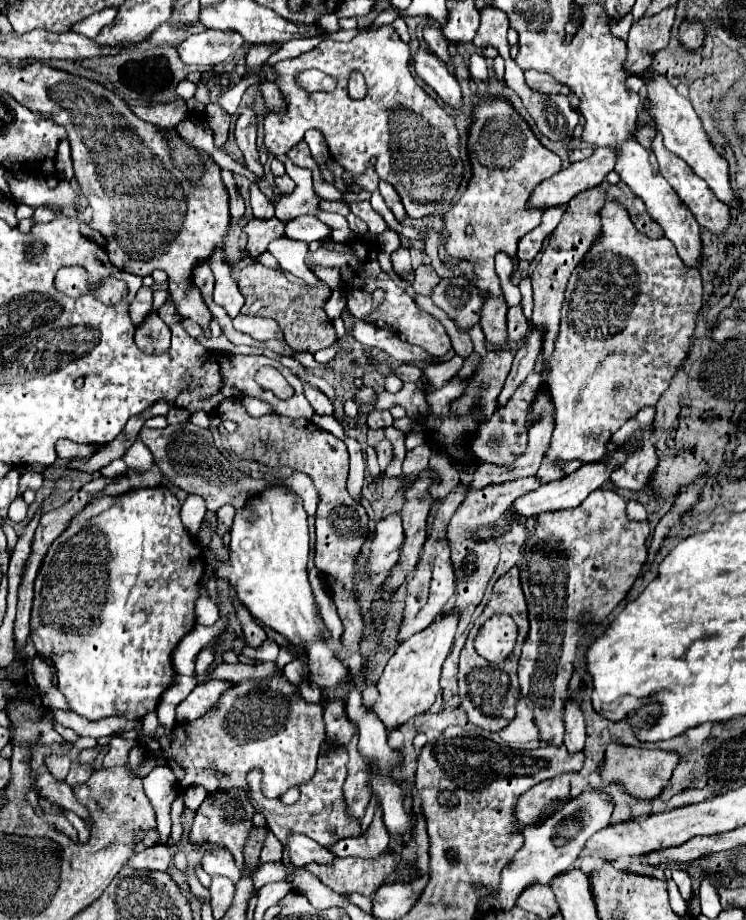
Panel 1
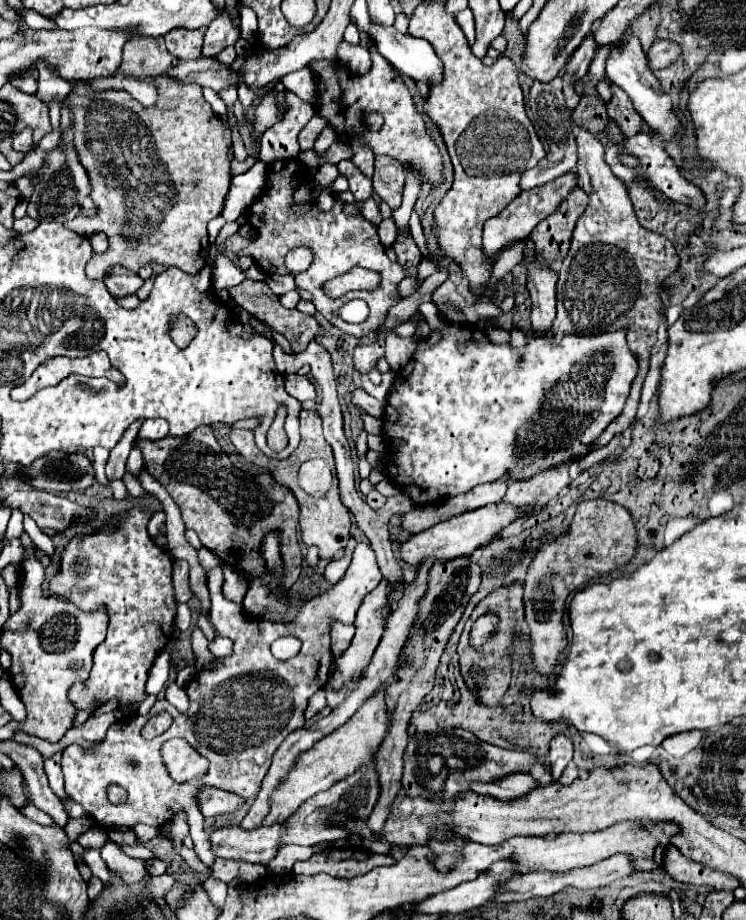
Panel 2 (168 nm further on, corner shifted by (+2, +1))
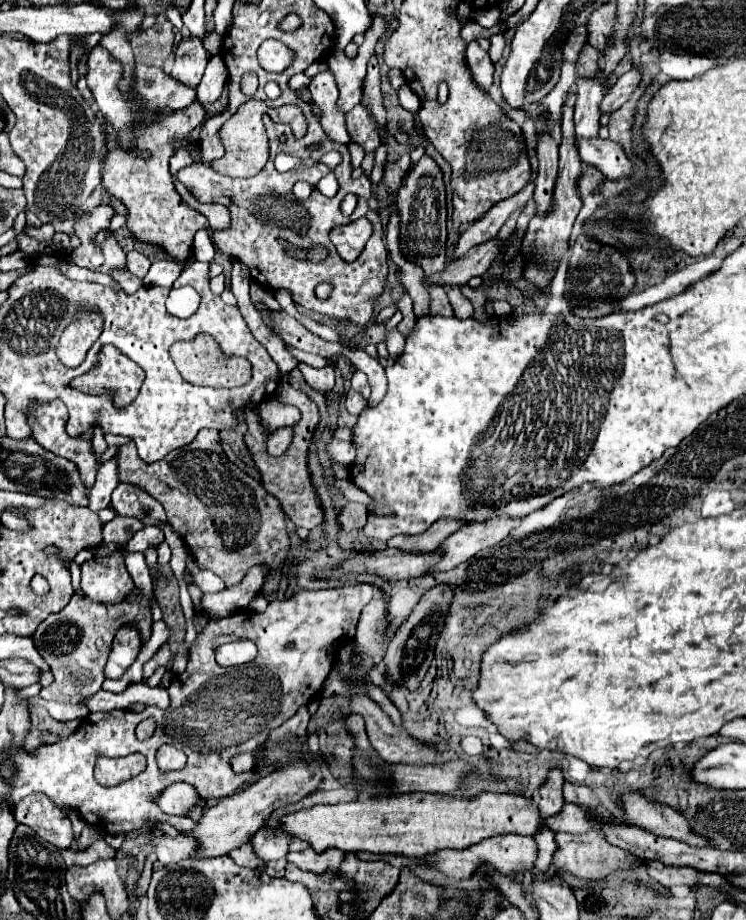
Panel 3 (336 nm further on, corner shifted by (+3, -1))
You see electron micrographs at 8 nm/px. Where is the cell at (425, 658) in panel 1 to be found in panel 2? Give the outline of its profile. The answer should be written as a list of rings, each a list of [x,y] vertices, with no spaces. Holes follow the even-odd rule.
[[[382,691],[380,695],[374,695],[372,699],[368,699],[368,703],[364,703],[364,707],[360,707],[360,711],[356,711],[356,715],[348,719],[342,727],[338,727],[336,731],[320,739],[312,749],[300,753],[296,763],[288,771],[288,775],[282,777],[280,785],[270,793],[270,813],[264,817],[262,825],[274,825],[284,821],[308,797],[320,791],[326,791],[328,787],[332,787],[332,783],[352,775],[352,771],[368,763],[368,759],[372,759],[372,755],[376,753],[376,747],[380,745],[380,741],[384,739],[388,731],[386,711],[388,709],[384,705],[384,691]]]

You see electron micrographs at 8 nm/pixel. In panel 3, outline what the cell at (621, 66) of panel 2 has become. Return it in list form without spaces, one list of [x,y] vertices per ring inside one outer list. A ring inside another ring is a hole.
[[[615,1],[593,11],[587,29],[589,29],[589,43],[599,53],[603,53],[603,49],[607,49],[607,39],[611,39],[615,31]]]

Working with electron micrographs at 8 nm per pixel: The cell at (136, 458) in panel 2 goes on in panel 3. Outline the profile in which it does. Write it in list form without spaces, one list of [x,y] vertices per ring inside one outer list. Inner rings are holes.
[[[119,483],[113,491],[113,507],[119,515],[137,517],[145,525],[157,525],[159,521],[165,521],[165,509],[163,505],[151,497],[145,489],[133,483]]]

